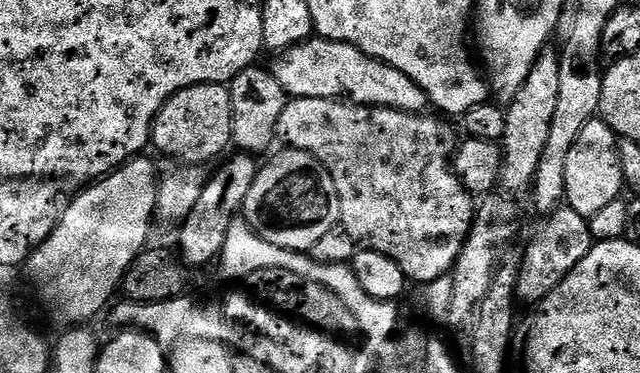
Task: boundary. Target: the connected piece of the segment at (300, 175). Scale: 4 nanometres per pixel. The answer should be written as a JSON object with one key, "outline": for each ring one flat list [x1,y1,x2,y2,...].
{"outline":[[285,149,269,164,262,166,257,172,255,181,247,193,243,204,243,218,253,226,253,231,259,233,271,245,279,245,292,251,312,252,315,241,327,233,327,229,338,226,341,222,339,209,339,193,335,193,335,181,331,181,331,173,309,151]]}

